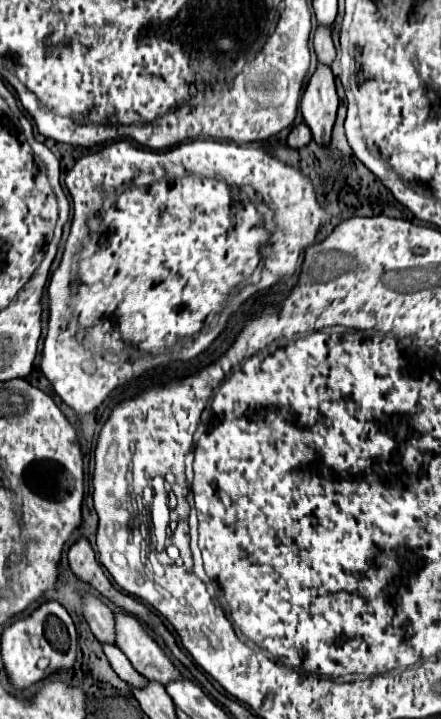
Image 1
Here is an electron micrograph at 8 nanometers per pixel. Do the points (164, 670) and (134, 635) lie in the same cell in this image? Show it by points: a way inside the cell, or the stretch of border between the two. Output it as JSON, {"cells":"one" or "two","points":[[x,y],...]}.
{"cells":"one","points":[[155,654]]}

